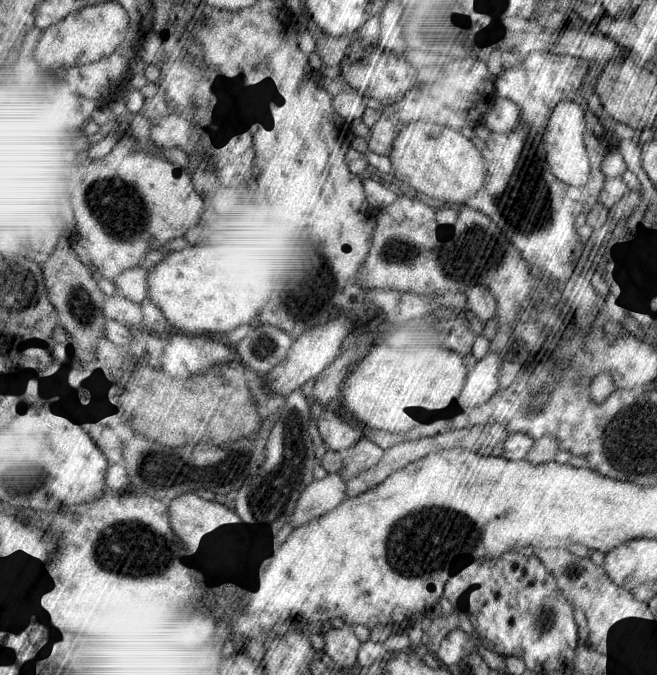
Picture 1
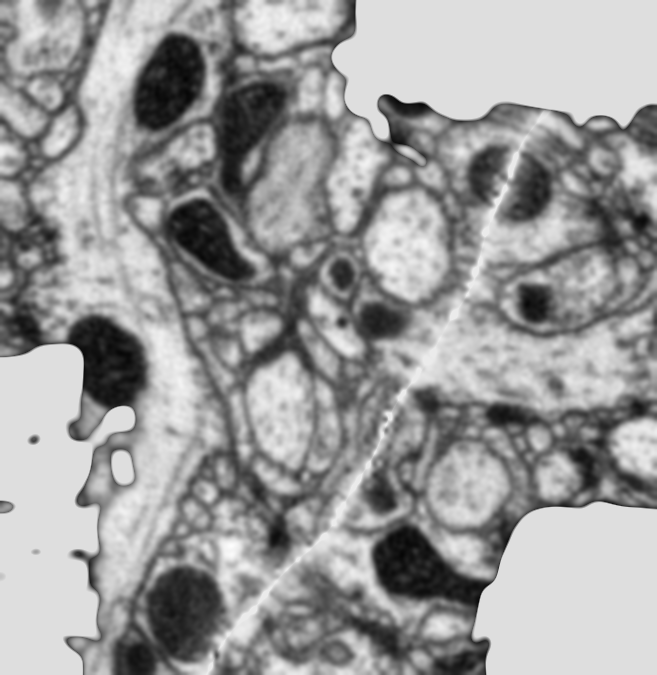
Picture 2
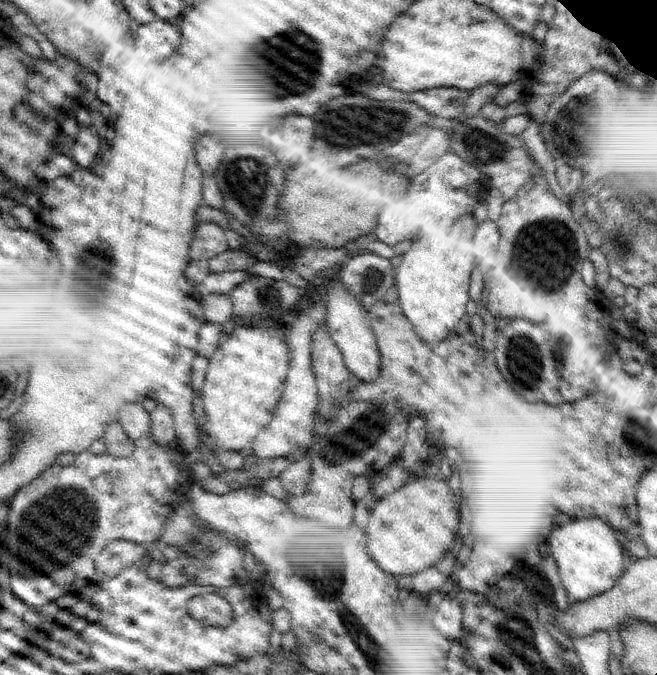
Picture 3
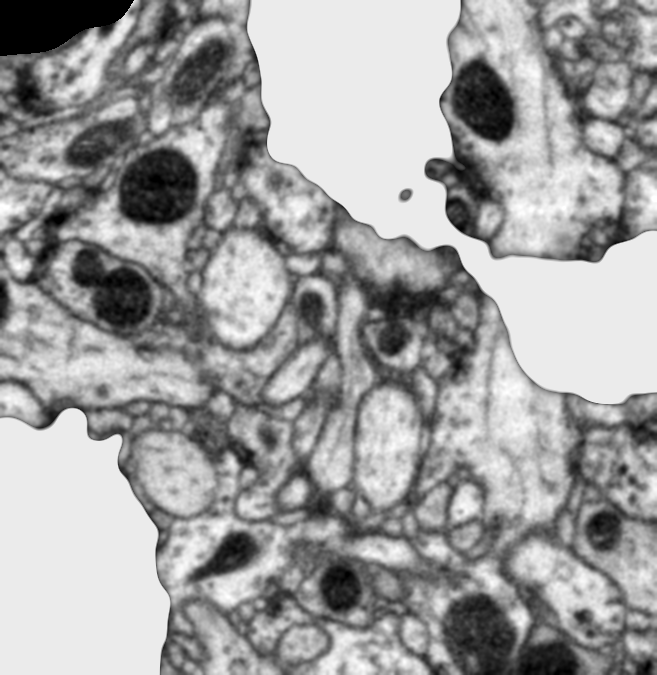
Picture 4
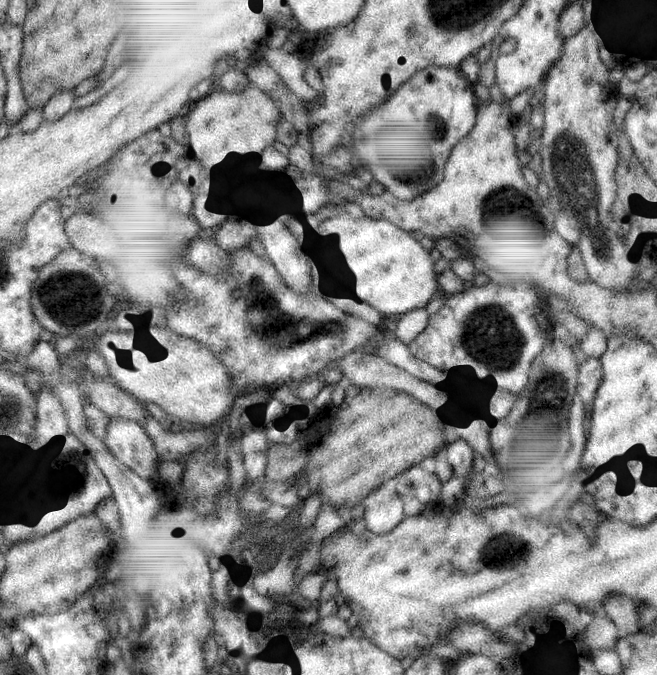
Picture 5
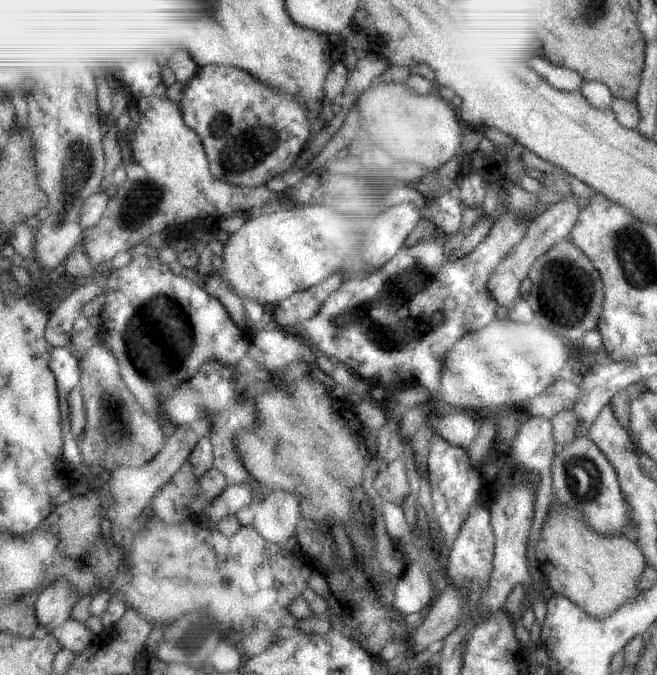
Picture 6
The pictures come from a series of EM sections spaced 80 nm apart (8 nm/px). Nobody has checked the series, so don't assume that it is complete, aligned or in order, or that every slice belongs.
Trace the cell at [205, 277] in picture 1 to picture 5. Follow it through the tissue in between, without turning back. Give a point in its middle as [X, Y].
[387, 270]

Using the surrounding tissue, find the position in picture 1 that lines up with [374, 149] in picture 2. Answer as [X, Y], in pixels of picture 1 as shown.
[143, 340]

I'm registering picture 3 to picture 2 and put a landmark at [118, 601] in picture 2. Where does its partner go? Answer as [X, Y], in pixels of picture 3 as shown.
[0, 491]

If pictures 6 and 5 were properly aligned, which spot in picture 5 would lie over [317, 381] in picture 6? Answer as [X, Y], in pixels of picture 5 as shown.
[344, 384]

